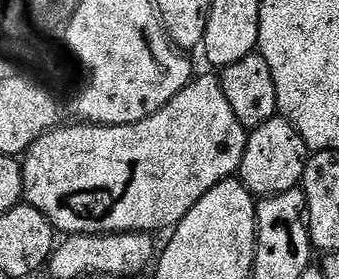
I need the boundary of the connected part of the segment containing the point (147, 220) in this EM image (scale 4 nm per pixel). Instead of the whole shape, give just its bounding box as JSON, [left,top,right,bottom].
[22,74,247,235]

